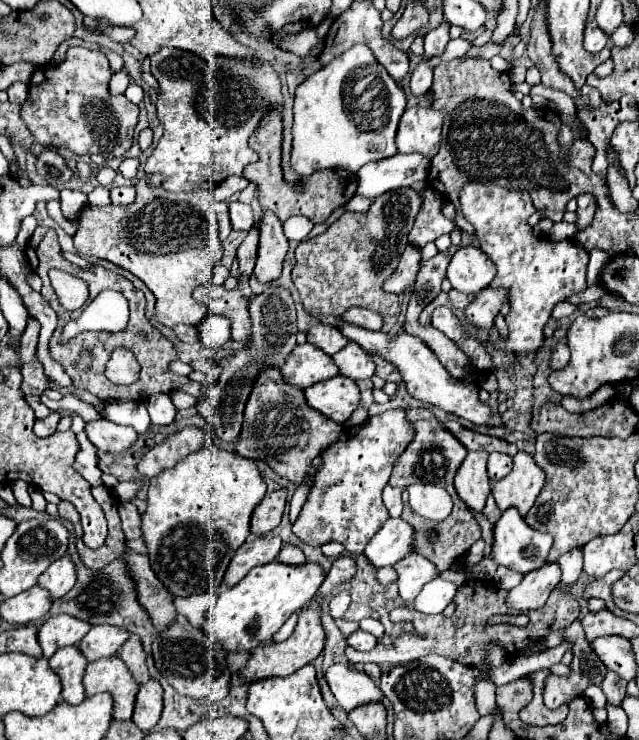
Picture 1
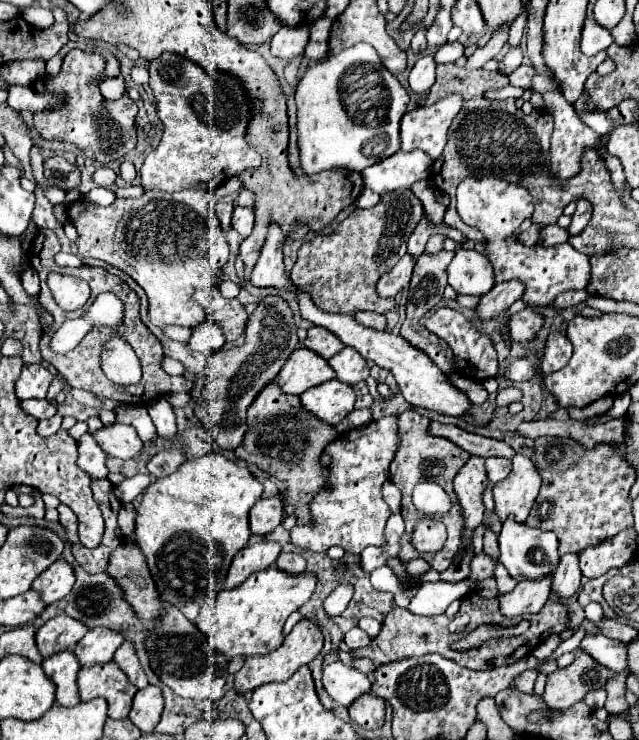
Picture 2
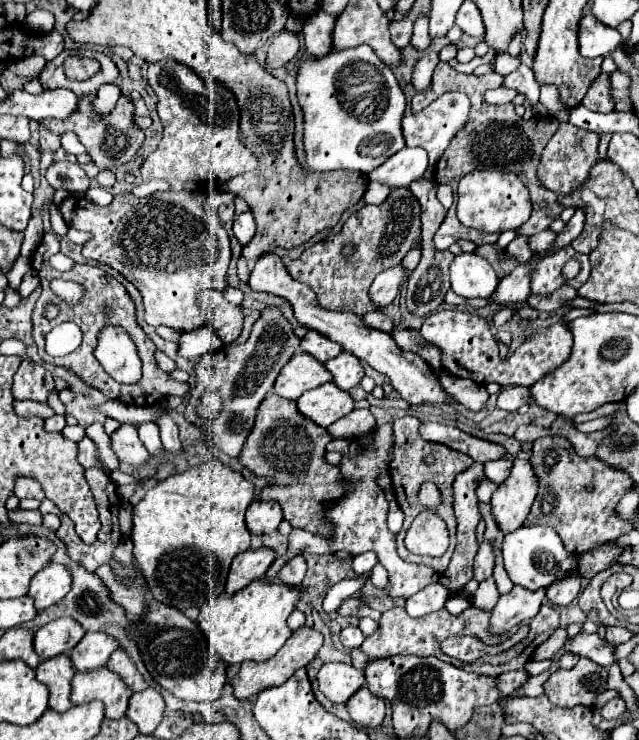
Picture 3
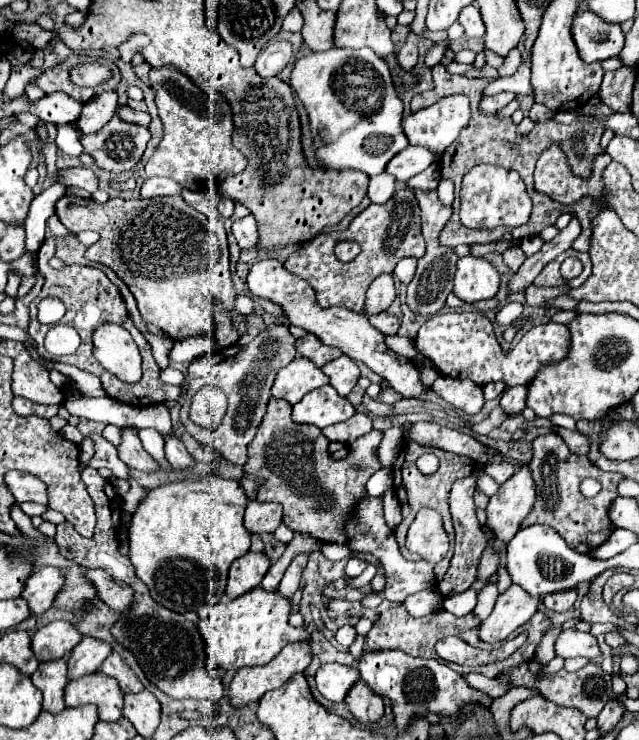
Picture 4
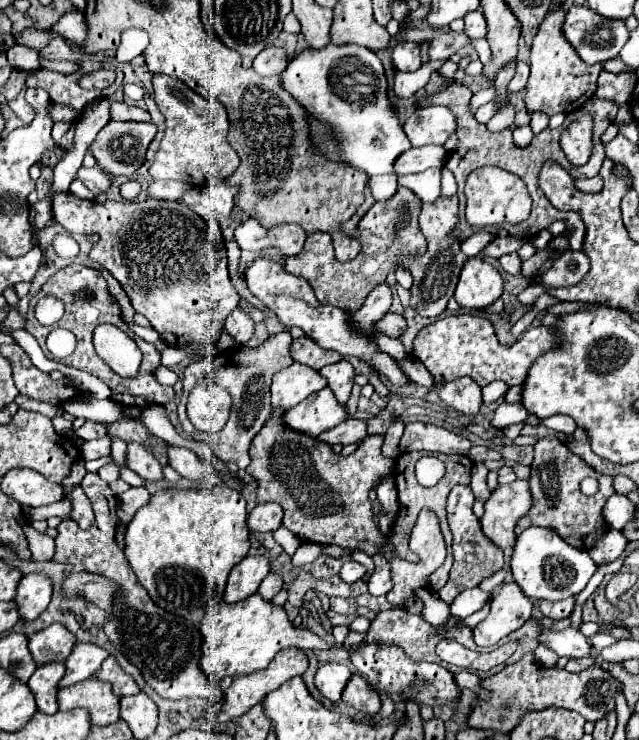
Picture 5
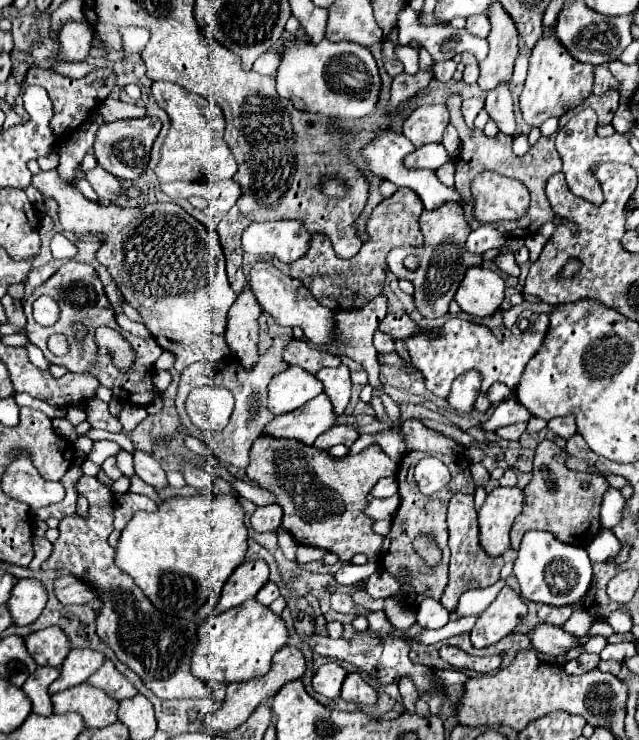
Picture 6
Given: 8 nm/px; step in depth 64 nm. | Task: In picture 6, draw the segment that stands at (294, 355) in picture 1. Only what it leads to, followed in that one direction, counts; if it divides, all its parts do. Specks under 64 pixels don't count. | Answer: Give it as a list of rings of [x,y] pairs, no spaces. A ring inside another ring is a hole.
[[[290,366],[270,380],[268,388],[268,408],[274,416],[292,412],[318,396],[324,384],[316,376],[300,366]]]

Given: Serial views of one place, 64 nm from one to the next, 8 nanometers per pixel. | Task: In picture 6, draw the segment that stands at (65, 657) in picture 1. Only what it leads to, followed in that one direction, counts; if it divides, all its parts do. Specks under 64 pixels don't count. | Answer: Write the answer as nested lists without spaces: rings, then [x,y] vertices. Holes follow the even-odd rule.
[[[42,666],[38,668],[22,686],[22,690],[28,694],[32,700],[32,710],[40,716],[50,716],[52,714],[52,696],[48,692],[48,686],[60,676],[60,668],[48,668]]]

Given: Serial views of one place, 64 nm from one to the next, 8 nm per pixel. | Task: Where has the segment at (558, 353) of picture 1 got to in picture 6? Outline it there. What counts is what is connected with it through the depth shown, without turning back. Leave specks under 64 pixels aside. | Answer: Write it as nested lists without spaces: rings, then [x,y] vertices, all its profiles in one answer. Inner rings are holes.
[[[450,318],[446,324],[436,328],[436,334],[438,336],[416,334],[408,338],[408,352],[410,352],[412,364],[424,374],[426,388],[442,398],[448,396],[450,384],[458,376],[470,370],[480,372],[482,374],[482,394],[480,394],[480,400],[476,400],[476,410],[480,412],[486,412],[490,408],[490,402],[486,400],[488,386],[492,382],[504,382],[508,388],[516,388],[526,364],[544,344],[544,334],[532,332],[532,330],[526,330],[520,336],[512,336],[500,342],[488,326],[476,324],[470,320],[462,320],[462,318]]]

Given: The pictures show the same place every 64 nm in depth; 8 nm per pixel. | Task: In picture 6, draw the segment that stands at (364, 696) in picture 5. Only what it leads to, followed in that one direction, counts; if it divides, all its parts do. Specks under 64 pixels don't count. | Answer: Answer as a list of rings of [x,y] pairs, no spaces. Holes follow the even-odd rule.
[[[358,672],[348,674],[348,680],[344,680],[340,696],[346,702],[354,702],[358,706],[374,706],[378,702],[378,692]]]

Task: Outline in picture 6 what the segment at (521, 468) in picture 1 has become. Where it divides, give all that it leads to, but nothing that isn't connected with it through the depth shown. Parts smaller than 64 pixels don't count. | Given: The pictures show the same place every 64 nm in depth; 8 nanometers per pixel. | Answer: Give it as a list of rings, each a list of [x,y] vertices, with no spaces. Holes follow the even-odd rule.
[[[498,486],[494,488],[484,506],[478,512],[478,524],[480,524],[480,540],[482,546],[488,554],[502,554],[504,550],[510,548],[510,530],[512,530],[512,522],[516,520],[516,516],[524,510],[524,490],[520,490],[518,486]]]

